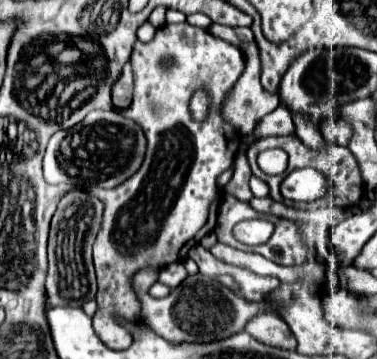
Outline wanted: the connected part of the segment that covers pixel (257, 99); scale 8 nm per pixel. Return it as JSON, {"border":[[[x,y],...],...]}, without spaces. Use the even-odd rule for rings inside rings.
{"border":[[[212,24],[210,30],[212,30],[218,38],[224,38],[224,40],[236,44],[236,46],[244,52],[244,56],[246,56],[246,70],[244,70],[244,74],[240,76],[240,80],[236,82],[236,86],[232,88],[232,92],[230,92],[226,104],[224,104],[224,118],[226,118],[236,130],[240,130],[242,134],[250,134],[250,132],[256,128],[256,124],[264,118],[264,114],[270,112],[270,110],[276,106],[276,104],[274,104],[276,100],[279,99],[280,105],[280,98],[277,94],[268,94],[268,92],[262,88],[262,84],[260,84],[260,52],[258,52],[258,48],[256,48],[256,40],[254,40],[254,34],[252,34],[250,28],[232,28],[232,26],[222,26],[222,24]]]}

